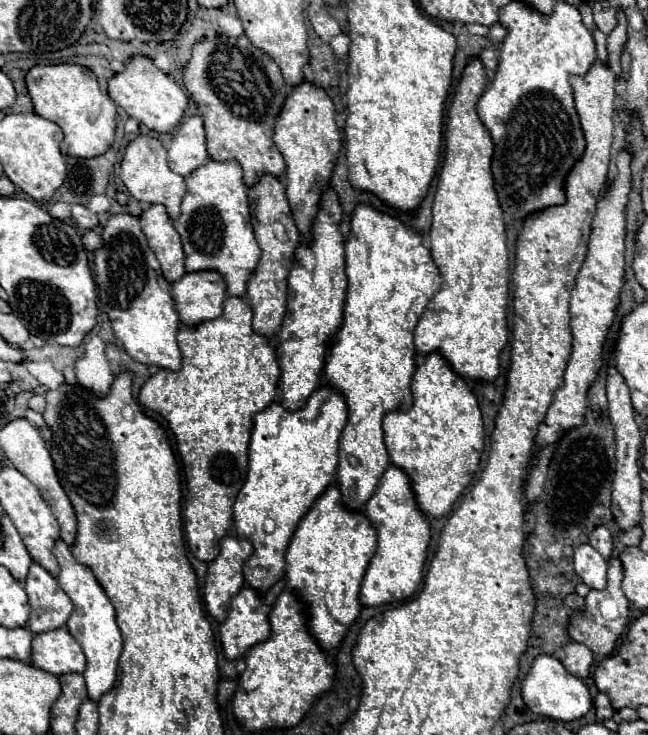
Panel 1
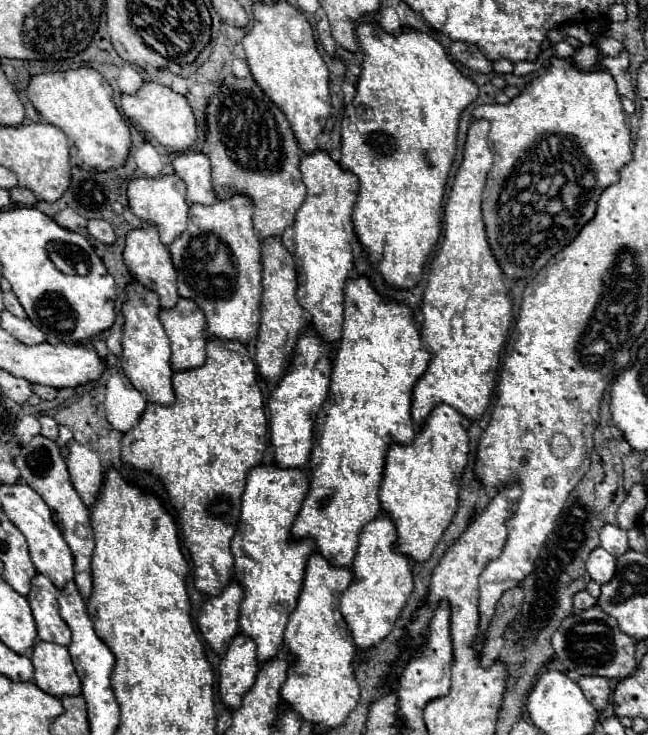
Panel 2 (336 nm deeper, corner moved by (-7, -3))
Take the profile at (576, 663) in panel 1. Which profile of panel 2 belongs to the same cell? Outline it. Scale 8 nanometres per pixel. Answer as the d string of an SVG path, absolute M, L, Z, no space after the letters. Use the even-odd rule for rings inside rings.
M585 675L585 677L579 677L577 685L581 687L581 691L585 693L585 697L593 703L593 707L597 711L601 711L607 705L609 695L611 695L611 687L609 687L609 681L605 677Z

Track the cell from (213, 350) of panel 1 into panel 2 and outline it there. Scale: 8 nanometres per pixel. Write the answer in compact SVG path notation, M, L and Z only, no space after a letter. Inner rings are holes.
M213 337L207 343L205 365L175 371L173 389L175 403L169 407L149 403L139 423L123 435L121 453L125 463L149 471L163 481L171 505L175 507L185 547L195 565L195 587L207 595L219 595L231 581L233 573L233 553L229 543L239 523L247 473L263 459L267 443L268 418L257 381L257 367L245 343Z

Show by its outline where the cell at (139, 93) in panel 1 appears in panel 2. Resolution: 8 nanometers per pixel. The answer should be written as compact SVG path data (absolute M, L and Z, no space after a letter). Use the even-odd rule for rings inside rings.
M143 83L141 89L135 95L121 95L121 109L125 117L137 125L141 133L157 141L161 147L167 147L167 151L179 153L189 149L197 139L197 124L195 115L191 111L191 105L187 99L173 89L159 85L159 83Z

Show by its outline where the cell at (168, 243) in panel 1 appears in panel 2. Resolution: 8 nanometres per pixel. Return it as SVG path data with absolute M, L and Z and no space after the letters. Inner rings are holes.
M143 225L139 229L133 229L127 235L127 245L125 245L123 257L125 257L125 263L127 263L129 271L133 273L133 277L139 283L147 285L147 289L155 289L159 293L161 307L169 309L169 307L173 307L179 301L179 293L177 293L177 273L175 273L175 267L173 267L173 261L171 261L171 253L161 243L159 231L157 231L155 225Z

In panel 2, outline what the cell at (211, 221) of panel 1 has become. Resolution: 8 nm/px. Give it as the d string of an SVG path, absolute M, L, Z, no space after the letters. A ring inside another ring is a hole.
M235 193L213 205L191 205L185 233L169 247L181 297L193 299L205 313L207 337L247 343L257 335L261 309L261 245L253 231L253 205ZM205 259L209 259L205 263ZM205 263L205 265L203 265ZM201 269L201 271L199 271ZM223 293L223 295L221 295Z

